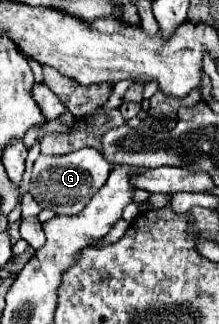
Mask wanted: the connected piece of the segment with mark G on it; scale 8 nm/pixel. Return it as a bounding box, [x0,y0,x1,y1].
[31,147,111,215]

